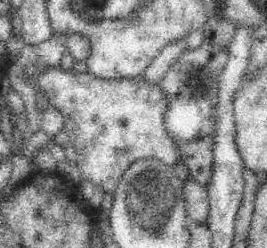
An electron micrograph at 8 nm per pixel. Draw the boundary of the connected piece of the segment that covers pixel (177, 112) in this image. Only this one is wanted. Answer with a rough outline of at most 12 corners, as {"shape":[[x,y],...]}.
{"shape":[[205,40],[157,88],[177,146],[217,144],[229,50]]}

